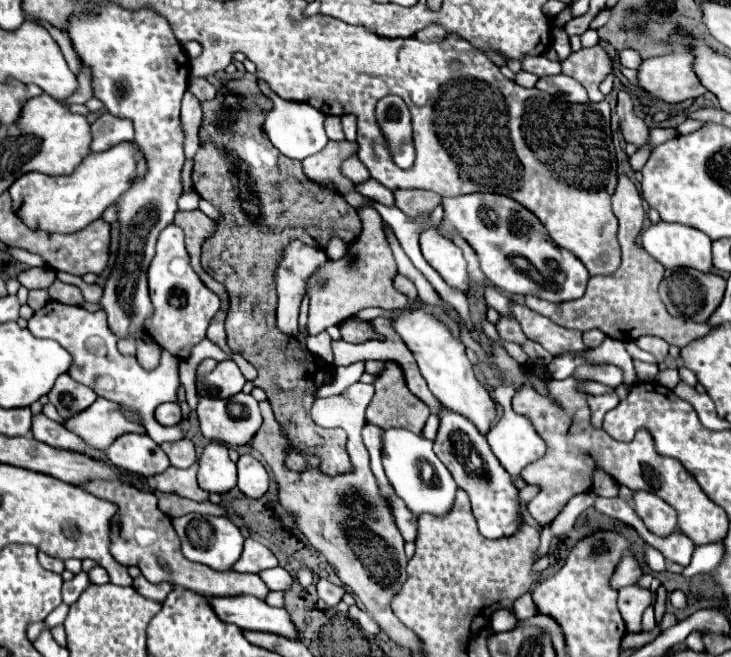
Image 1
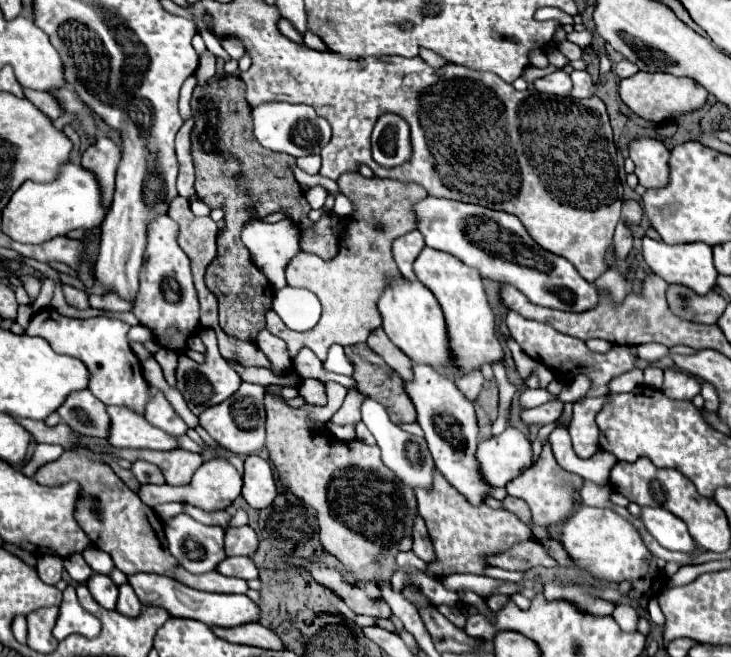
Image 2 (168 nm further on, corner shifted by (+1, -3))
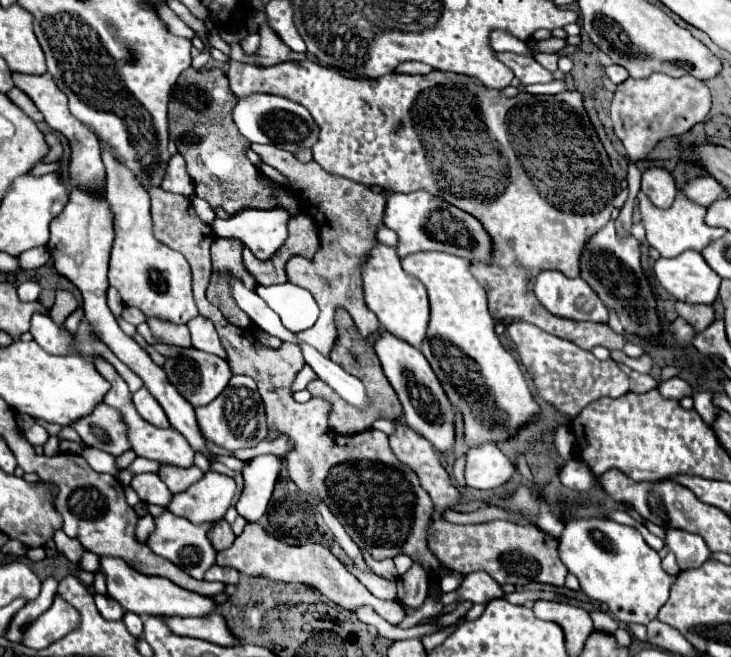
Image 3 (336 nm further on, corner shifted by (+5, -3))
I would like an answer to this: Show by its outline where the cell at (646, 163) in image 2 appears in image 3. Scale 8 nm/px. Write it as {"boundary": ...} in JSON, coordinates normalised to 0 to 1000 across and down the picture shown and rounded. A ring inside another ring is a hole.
{"boundary":[[[893,253],[877,262],[877,292],[891,301],[891,307],[902,317],[915,317],[923,295],[926,280],[918,259],[907,253]]]}

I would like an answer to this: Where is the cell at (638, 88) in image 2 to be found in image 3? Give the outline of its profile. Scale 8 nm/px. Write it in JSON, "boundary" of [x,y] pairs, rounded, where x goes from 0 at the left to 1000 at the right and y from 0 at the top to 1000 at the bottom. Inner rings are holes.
{"boundary":[[[893,113],[882,122],[858,119],[841,134],[836,155],[836,180],[841,204],[850,210],[858,234],[866,244],[882,244],[888,228],[912,207],[929,207],[962,186],[973,164],[973,143],[964,125],[948,116],[918,119],[910,113]]]}

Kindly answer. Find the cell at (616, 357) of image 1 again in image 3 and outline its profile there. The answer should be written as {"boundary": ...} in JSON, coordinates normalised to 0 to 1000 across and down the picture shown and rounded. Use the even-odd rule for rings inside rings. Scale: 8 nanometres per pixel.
{"boundary":[[[658,676],[639,685],[636,734],[644,743],[680,743],[691,737],[705,718],[702,703],[680,676]]]}

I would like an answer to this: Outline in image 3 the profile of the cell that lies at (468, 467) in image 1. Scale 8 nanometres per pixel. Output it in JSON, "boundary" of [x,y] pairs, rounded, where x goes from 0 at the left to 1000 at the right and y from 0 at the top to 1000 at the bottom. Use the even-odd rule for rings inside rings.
{"boundary":[[[524,499],[518,518],[513,521],[513,536],[521,548],[529,578],[535,581],[551,615],[554,645],[573,658],[573,664],[587,670],[598,691],[611,691],[622,676],[622,624],[620,615],[611,609],[611,600],[606,597],[606,588],[601,584],[595,566],[590,566],[590,557],[584,554],[581,542],[570,530],[540,514]]]}

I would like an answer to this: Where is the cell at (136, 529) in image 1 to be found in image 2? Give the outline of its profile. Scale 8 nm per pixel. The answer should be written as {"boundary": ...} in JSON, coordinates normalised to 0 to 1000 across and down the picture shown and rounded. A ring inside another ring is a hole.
{"boundary":[[[86,688],[83,697],[75,703],[59,706],[48,718],[51,734],[92,734],[103,731],[108,734],[108,758],[103,767],[103,791],[111,801],[111,807],[122,816],[130,834],[144,837],[157,865],[163,865],[171,874],[185,871],[212,871],[220,877],[239,880],[250,886],[253,892],[261,892],[267,898],[280,901],[305,901],[305,904],[335,904],[338,886],[330,880],[311,880],[300,871],[283,871],[283,877],[267,877],[256,871],[231,840],[224,811],[222,791],[211,776],[198,770],[185,749],[179,749],[160,725],[157,718],[133,700],[124,700],[119,694],[108,694],[103,688]]]}

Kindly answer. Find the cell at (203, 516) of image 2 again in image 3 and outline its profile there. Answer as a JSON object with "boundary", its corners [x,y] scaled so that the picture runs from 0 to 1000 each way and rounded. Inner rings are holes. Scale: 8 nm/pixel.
{"boundary":[[[311,791],[291,795],[289,804],[286,804],[286,816],[289,816],[289,825],[291,825],[294,837],[308,837],[321,822],[321,813],[319,813],[319,807],[316,807],[316,801],[313,801]]]}

